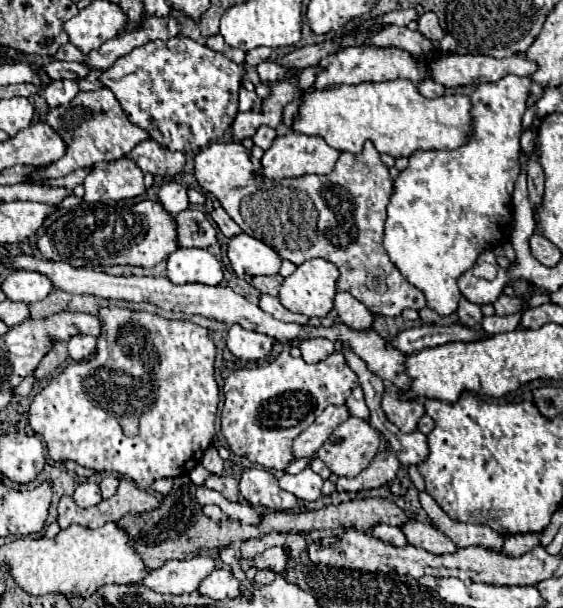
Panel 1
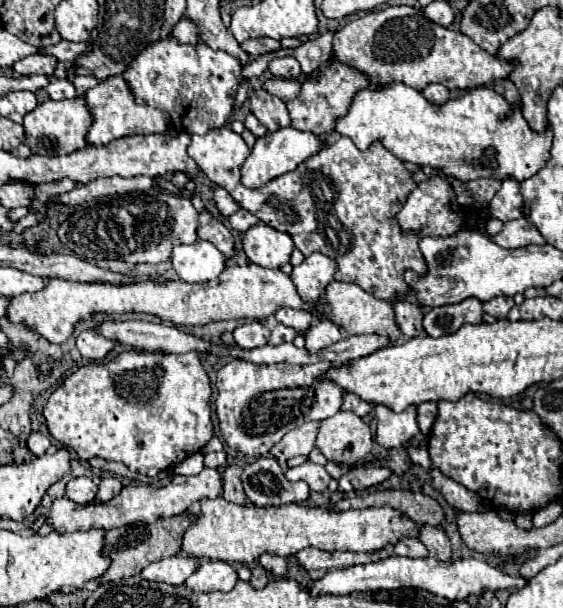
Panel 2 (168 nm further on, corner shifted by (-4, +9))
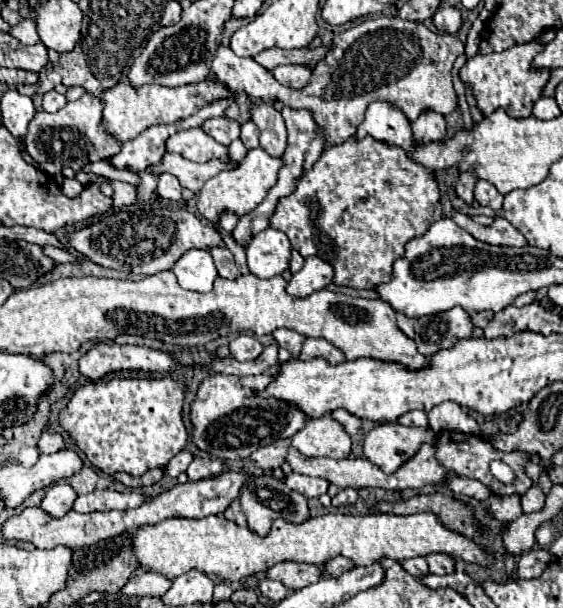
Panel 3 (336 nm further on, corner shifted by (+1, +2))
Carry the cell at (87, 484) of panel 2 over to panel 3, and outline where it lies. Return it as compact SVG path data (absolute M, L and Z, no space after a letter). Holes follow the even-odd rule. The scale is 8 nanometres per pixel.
M53 484L45 492L39 508L45 514L49 514L51 518L61 518L61 516L65 516L71 510L75 498L77 498L77 494L75 494L75 490L69 484Z

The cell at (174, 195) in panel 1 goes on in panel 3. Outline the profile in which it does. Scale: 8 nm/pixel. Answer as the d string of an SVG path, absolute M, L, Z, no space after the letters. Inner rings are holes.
M163 172L159 176L159 186L157 186L157 192L161 198L167 198L167 200L181 200L181 184L179 180L173 176L173 174L167 174Z

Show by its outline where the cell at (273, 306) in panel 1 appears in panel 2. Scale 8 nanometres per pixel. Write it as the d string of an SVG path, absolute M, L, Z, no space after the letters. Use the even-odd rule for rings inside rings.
M280 307L276 311L276 321L290 325L294 329L308 329L310 321L312 321L312 313L306 309L290 309L290 307Z

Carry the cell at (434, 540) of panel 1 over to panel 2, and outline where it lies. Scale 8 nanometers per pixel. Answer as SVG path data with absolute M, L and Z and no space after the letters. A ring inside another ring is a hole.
M422 525L418 537L426 545L426 549L430 551L432 557L436 557L440 561L448 561L450 559L450 541L448 541L448 535L444 533L442 527Z

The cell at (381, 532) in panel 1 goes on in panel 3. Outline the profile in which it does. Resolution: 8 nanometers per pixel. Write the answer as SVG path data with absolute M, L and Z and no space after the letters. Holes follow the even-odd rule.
M409 558L409 560L403 560L401 566L403 566L409 574L413 574L413 576L423 576L423 574L429 572L425 558Z

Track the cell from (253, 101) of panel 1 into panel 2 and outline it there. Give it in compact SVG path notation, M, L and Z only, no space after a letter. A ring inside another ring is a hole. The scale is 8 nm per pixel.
M256 89L250 93L248 101L250 101L250 111L258 117L258 121L262 125L268 127L268 131L276 131L280 127L290 125L288 109L282 99L274 97L262 89Z

